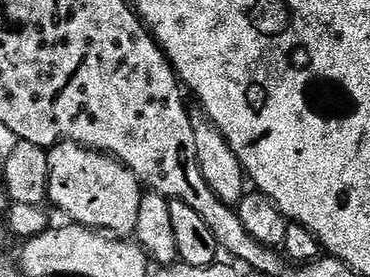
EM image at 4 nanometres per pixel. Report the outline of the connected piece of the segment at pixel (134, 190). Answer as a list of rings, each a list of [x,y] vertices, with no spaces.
[[[65,141],[47,148],[48,153],[48,197],[47,202],[57,207],[64,215],[69,215],[73,224],[90,227],[93,231],[111,233],[116,237],[128,237],[138,225],[138,209],[142,206],[145,192],[135,173],[123,163],[104,154],[103,151],[90,151],[79,143]]]

